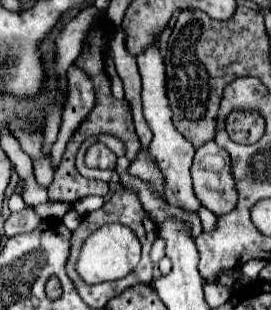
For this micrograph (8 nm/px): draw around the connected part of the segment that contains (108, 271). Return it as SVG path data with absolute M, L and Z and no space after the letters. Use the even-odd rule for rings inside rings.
M109 223L109 225L99 227L99 231L91 233L85 239L79 259L77 259L77 271L85 283L95 285L95 283L115 281L115 279L125 277L127 273L133 271L133 267L139 263L139 259L141 259L141 245L139 245L139 239L135 237L135 233L121 223L119 225Z

